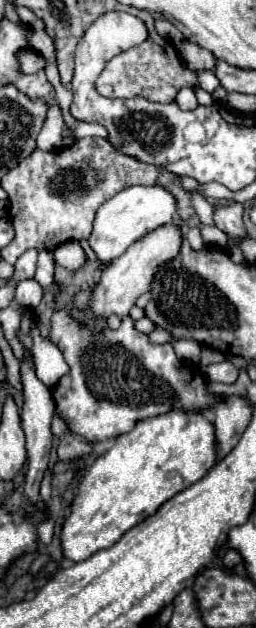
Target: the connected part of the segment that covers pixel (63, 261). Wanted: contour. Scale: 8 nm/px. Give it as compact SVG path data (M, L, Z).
M68 240L54 250L54 260L58 266L64 266L68 270L80 270L86 264L86 252L82 250L80 242Z

